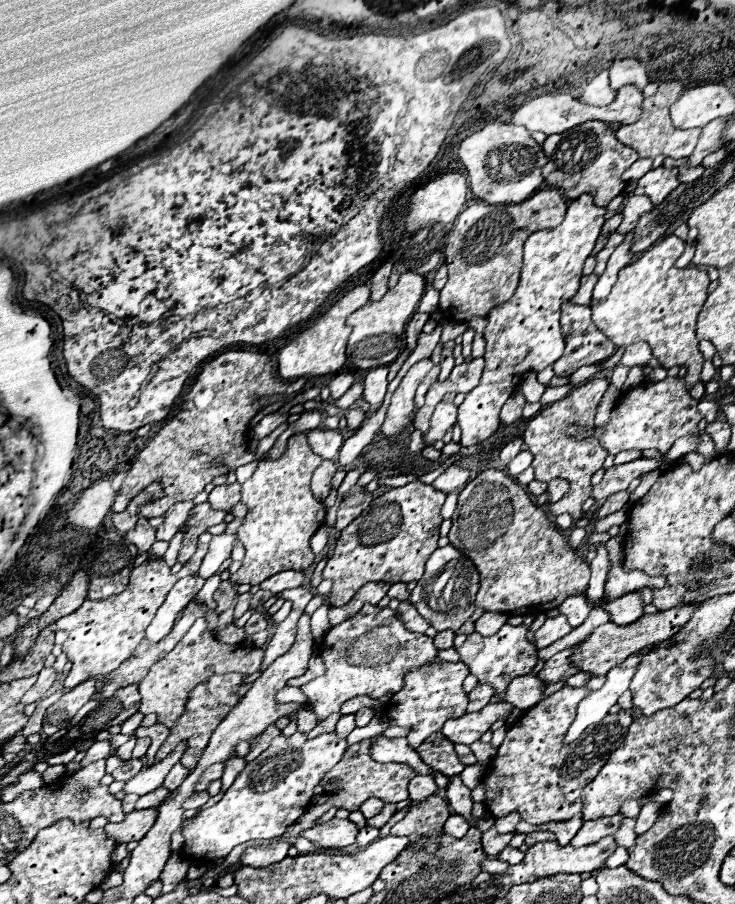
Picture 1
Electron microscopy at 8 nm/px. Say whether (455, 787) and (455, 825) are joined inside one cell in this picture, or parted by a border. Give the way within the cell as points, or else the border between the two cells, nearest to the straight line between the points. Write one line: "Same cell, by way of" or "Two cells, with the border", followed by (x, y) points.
Two cells, with the border (452, 812), (459, 814), (460, 816), (463, 816), (468, 821), (468, 824), (471, 827)

